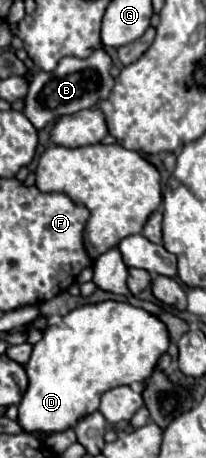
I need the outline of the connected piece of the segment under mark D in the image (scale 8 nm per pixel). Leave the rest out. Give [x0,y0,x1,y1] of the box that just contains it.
[18,301,170,435]

